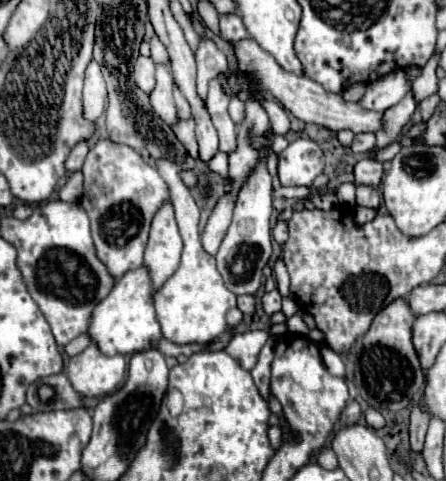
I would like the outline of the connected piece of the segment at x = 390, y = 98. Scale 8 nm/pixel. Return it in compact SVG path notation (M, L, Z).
M398 70L382 76L382 80L376 80L374 84L368 84L366 94L360 98L358 104L370 110L388 110L404 98L408 88L410 82L404 78L404 72Z

